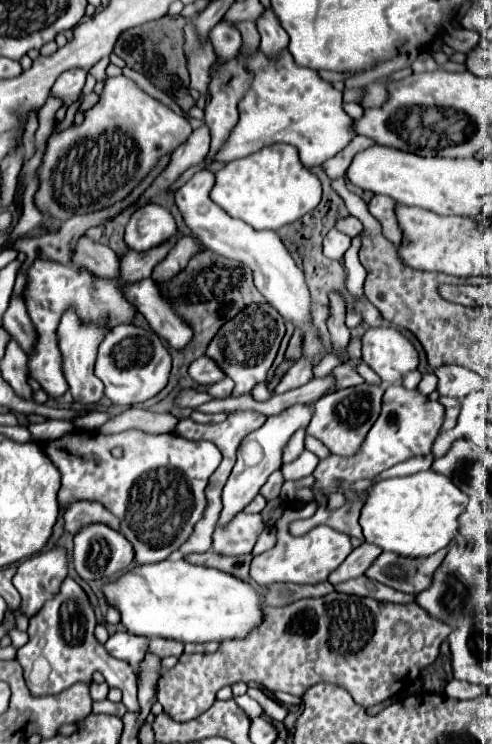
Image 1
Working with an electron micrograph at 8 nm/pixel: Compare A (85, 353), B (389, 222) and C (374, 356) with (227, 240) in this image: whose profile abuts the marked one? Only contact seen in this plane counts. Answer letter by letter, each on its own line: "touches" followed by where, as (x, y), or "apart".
A: apart
B: apart
C: apart

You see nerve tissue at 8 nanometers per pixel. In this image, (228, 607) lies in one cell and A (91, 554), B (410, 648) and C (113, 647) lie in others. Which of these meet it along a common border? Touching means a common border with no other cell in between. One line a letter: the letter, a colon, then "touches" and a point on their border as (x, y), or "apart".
A: touches (115, 576)
B: touches (250, 630)
C: touches (135, 634)

